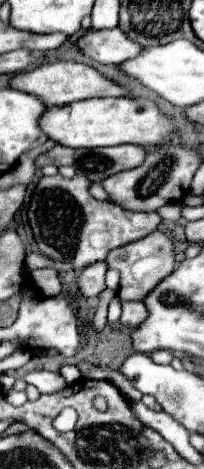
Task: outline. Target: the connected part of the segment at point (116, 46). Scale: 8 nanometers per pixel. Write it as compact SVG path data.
M120 28L88 30L76 40L76 46L84 56L100 64L120 64L142 50L142 46L132 42Z

